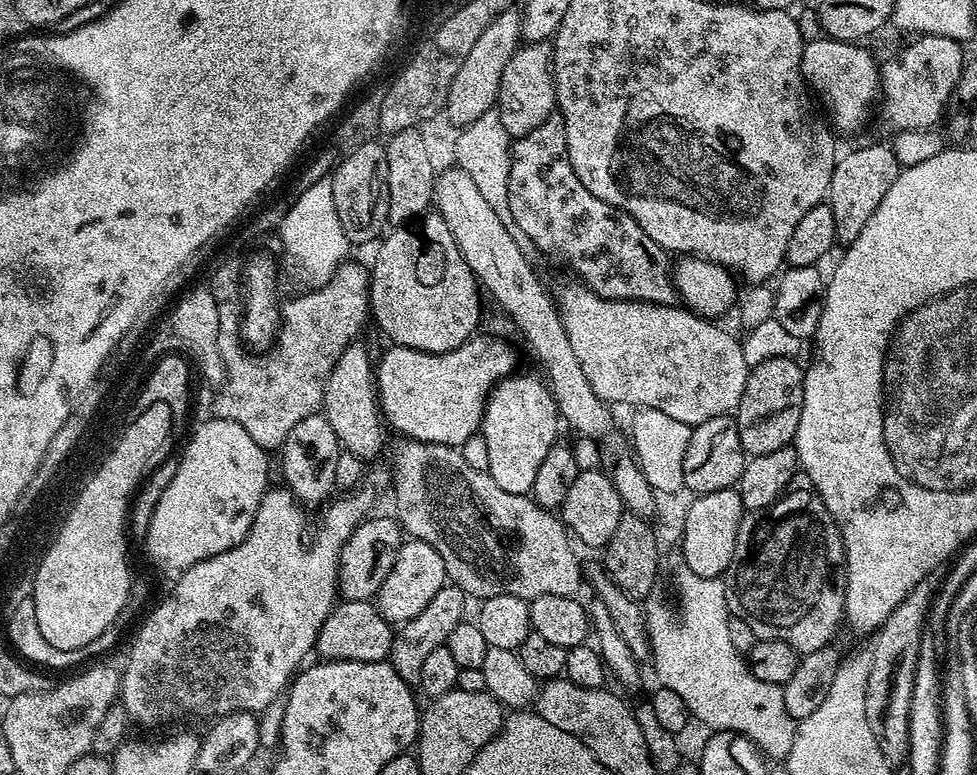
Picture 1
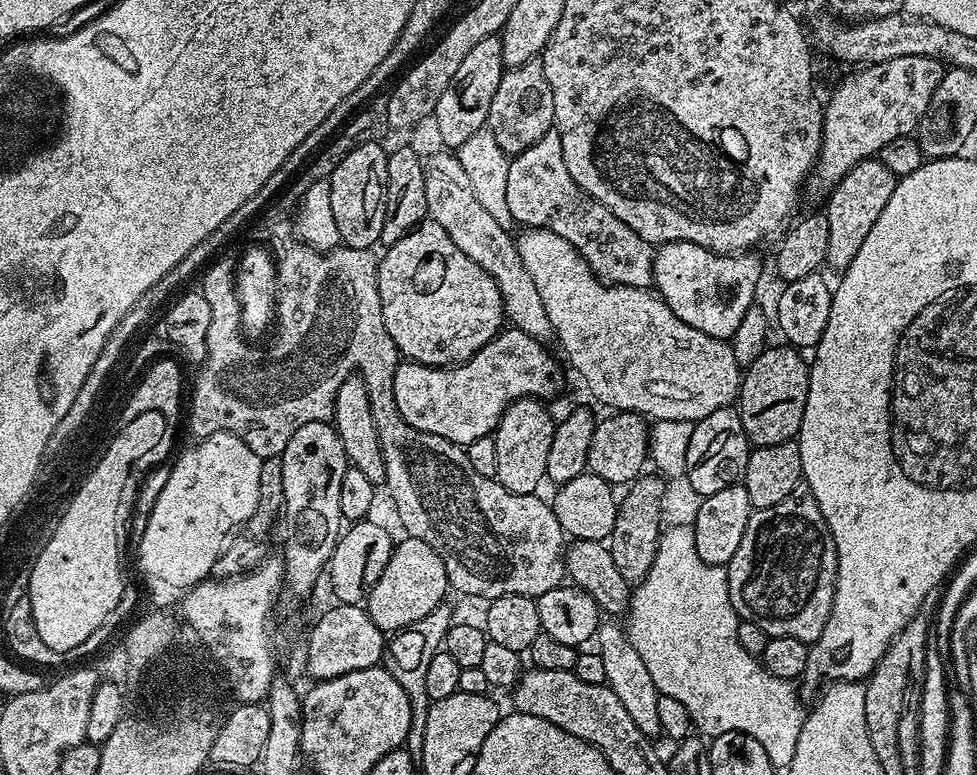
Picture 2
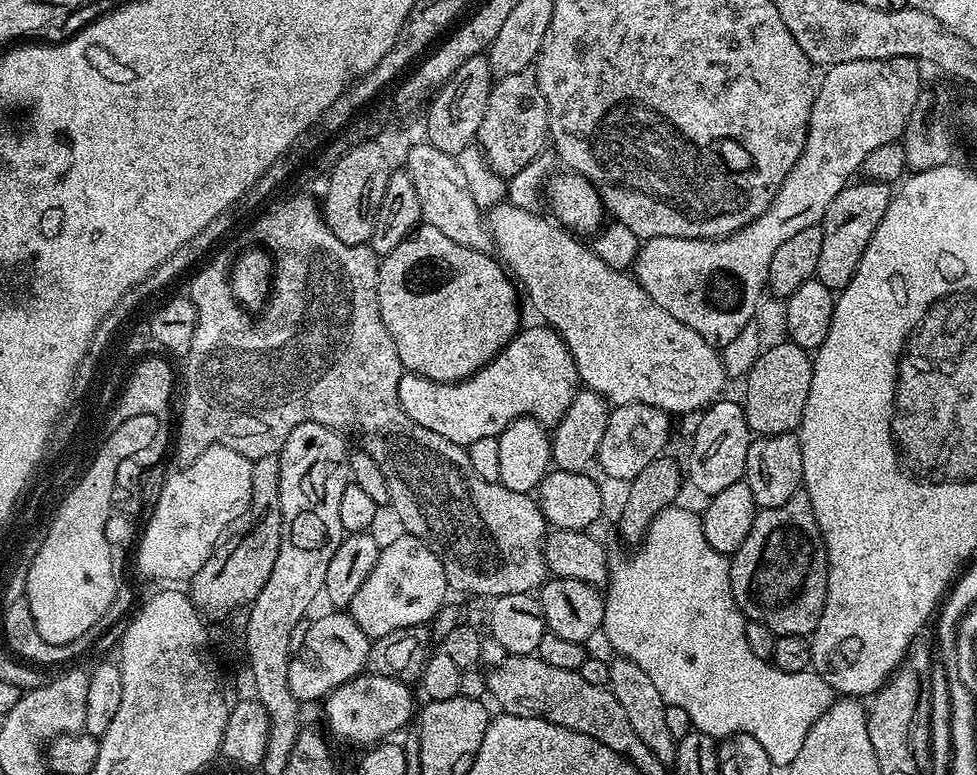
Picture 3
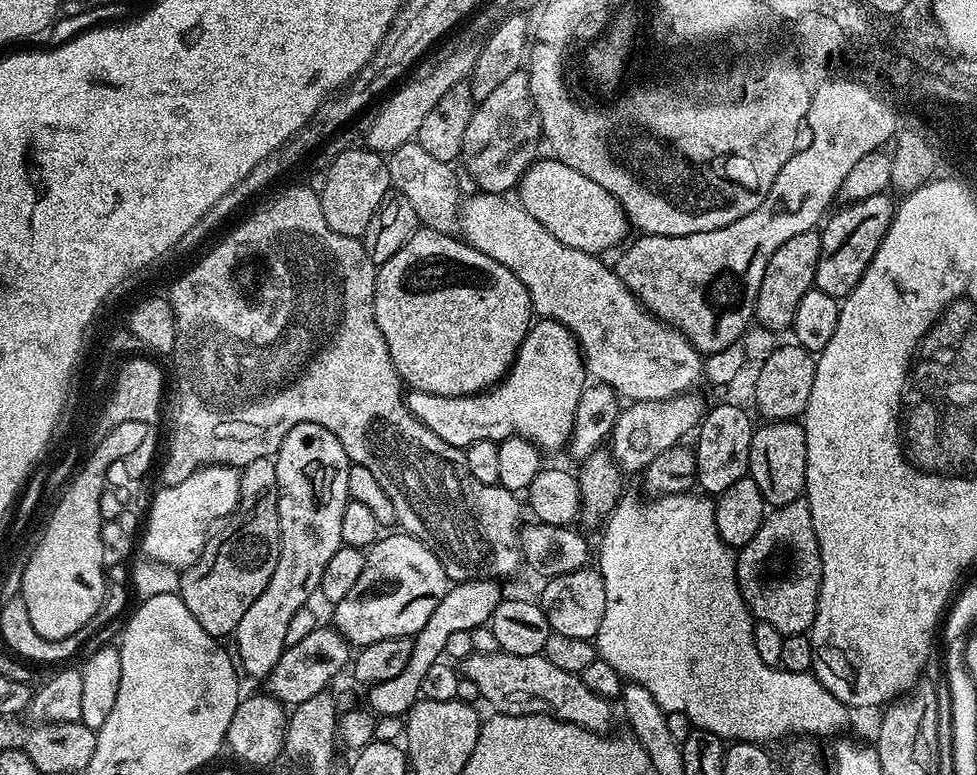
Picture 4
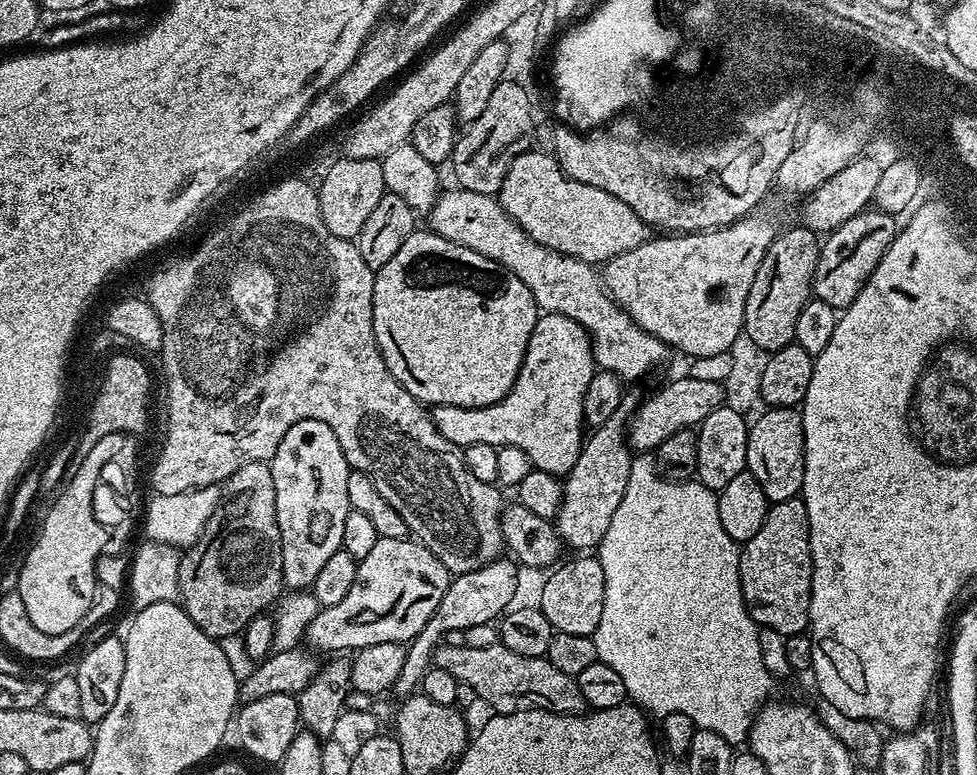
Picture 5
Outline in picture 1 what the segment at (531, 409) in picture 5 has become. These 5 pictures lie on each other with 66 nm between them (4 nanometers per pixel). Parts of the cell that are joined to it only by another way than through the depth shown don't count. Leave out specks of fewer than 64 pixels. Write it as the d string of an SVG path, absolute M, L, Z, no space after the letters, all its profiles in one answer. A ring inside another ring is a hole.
M477 334L467 340L461 348L446 354L430 354L413 348L389 347L389 352L378 360L376 368L376 387L380 410L387 427L403 434L410 440L421 440L427 444L450 444L459 446L466 438L481 431L484 407L488 405L488 393L500 381L513 375L516 368L516 352L504 340L487 340Z

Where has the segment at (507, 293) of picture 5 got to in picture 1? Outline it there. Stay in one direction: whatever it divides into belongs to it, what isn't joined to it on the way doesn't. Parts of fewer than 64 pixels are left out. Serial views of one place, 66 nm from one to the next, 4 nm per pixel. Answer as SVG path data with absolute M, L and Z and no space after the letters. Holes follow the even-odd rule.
M436 210L419 217L415 226L396 226L391 231L379 241L376 261L370 264L371 319L401 348L430 354L461 348L477 335L482 287L463 260L454 234Z

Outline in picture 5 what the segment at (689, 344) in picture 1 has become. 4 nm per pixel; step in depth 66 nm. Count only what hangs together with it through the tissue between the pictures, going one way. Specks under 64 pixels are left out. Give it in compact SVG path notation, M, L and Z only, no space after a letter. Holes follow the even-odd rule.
M457 187L455 191L448 193L445 191L437 197L436 203L426 216L427 227L450 242L458 242L458 246L466 246L466 250L474 250L482 254L482 258L490 258L498 262L503 268L510 270L510 274L522 278L522 282L526 282L526 286L534 294L534 302L541 313L553 312L562 314L566 318L574 318L574 322L583 326L592 339L592 356L596 360L597 369L614 372L621 380L631 382L631 380L642 379L647 372L654 371L670 355L667 344L662 343L654 334L639 328L634 318L626 315L624 309L609 296L601 273L593 265L582 262L578 258L570 258L566 254L558 254L534 242L534 238L530 238L530 234L526 234L526 230L522 230L518 222L508 217L496 196L474 194L461 187Z

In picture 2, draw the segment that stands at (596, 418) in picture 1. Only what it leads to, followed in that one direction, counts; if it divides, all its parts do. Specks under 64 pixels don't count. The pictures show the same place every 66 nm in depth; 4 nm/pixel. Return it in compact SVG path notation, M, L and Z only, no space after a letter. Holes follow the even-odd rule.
M446 150L431 153L425 159L424 177L427 217L438 222L446 234L450 235L450 240L494 278L503 296L507 321L536 340L541 342L550 340L554 334L550 318L546 315L546 308L542 304L541 294L538 293L534 280L522 265L522 258L518 254L513 235L502 229L485 208L482 208L472 189L470 179L456 156Z

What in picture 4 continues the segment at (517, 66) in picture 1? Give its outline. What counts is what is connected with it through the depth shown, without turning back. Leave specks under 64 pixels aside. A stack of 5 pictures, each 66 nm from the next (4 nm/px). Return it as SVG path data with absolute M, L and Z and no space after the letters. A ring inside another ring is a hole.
M521 70L505 78L491 94L472 109L466 138L462 138L459 163L482 192L508 194L519 185L524 171L537 159L541 144L540 115L530 94L530 78Z

